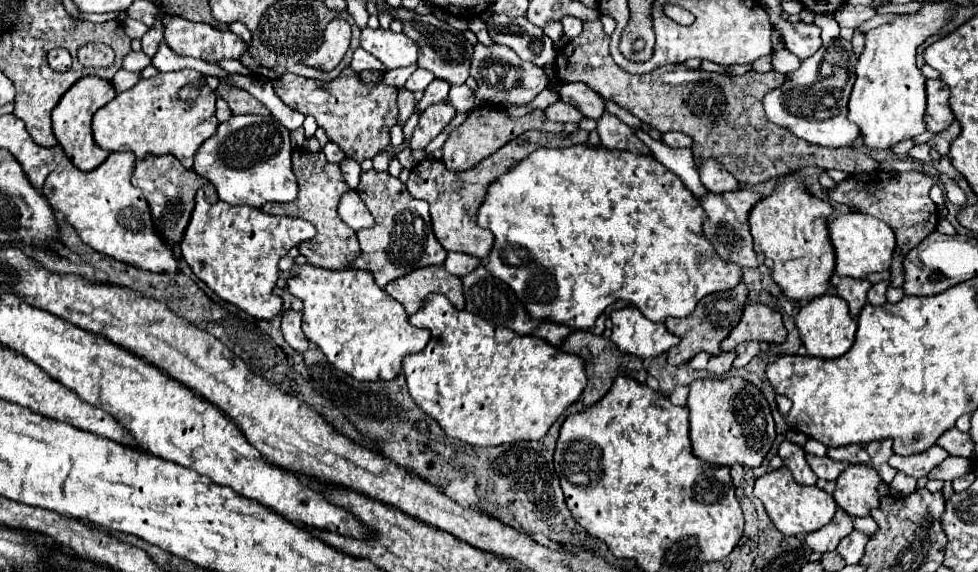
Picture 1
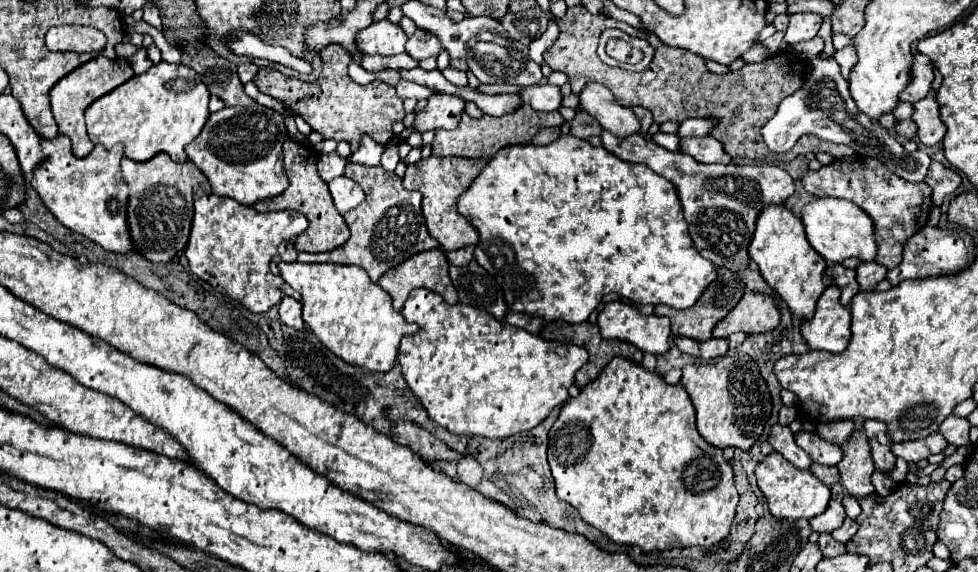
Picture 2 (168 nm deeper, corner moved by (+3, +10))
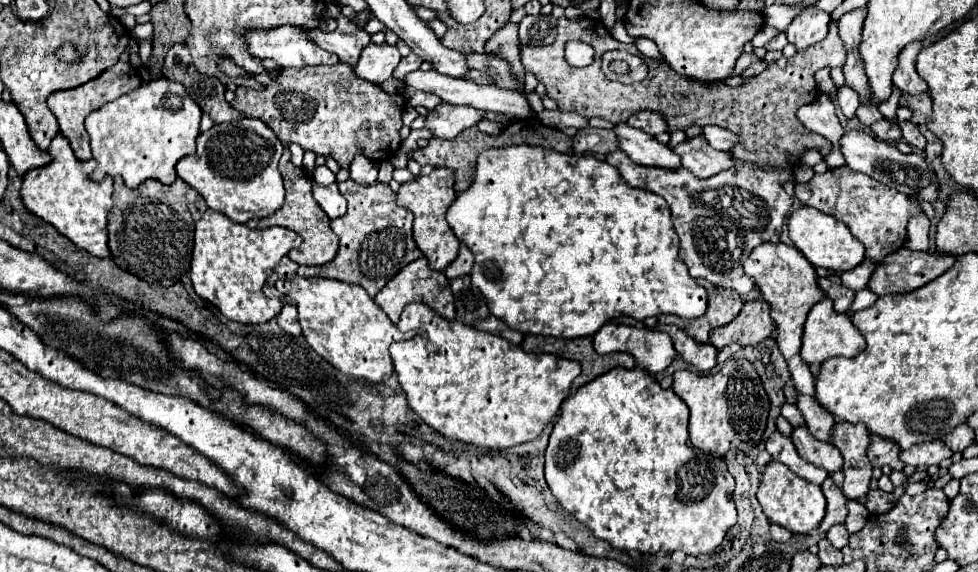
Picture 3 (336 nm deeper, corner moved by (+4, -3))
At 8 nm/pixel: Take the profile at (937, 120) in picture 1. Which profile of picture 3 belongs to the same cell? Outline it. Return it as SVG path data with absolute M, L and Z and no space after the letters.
M914 42L914 44L908 44L902 54L898 56L898 66L894 70L894 84L896 88L902 92L902 94L922 94L928 90L926 82L920 78L920 74L916 72L914 68L914 62L916 62L916 54L920 52L922 44L920 42Z

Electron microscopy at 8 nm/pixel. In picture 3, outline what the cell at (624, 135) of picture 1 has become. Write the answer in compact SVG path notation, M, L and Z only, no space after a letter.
M622 150L606 156L606 162L616 166L622 178L642 190L662 196L670 210L674 230L680 236L680 258L692 278L706 278L714 286L732 288L746 294L754 288L752 278L742 270L744 260L762 242L778 242L784 220L792 208L792 196L782 188L792 174L786 170L762 170L752 164L738 162L736 166L700 180L690 170L664 170L654 166L634 164Z

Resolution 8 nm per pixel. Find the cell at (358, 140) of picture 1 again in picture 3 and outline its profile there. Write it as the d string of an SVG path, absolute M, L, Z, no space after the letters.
M334 64L334 66L308 66L308 68L284 68L276 82L268 84L266 90L254 90L254 88L238 88L234 108L240 110L248 118L258 118L266 122L274 134L284 144L298 144L304 150L312 150L322 156L332 156L342 168L348 168L356 152L362 148L366 156L374 162L390 160L392 154L400 148L400 128L402 128L402 96L400 94L386 94L380 86L372 86L372 82L360 82L352 74L352 70L346 64Z

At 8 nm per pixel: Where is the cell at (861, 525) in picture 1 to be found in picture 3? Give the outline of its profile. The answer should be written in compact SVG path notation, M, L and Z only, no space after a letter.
M848 500L846 506L848 506L848 516L846 516L844 526L850 534L856 534L858 530L864 528L864 524L868 520L868 508L860 500Z

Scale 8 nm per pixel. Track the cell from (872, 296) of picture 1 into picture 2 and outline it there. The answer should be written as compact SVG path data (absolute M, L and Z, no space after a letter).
M865 261L857 265L855 273L857 273L857 283L861 285L861 289L873 289L881 279L885 279L887 269L879 265L877 261Z

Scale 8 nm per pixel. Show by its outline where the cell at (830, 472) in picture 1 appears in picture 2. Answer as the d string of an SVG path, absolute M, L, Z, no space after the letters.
M797 431L795 433L795 441L797 445L807 451L811 455L811 459L815 463L821 463L821 465L837 465L843 457L843 451L839 445L833 445L825 439L821 439L817 433L811 433L811 431Z

